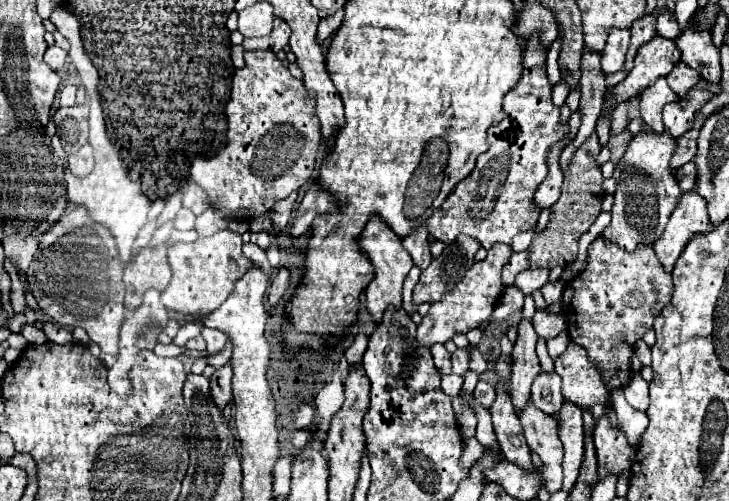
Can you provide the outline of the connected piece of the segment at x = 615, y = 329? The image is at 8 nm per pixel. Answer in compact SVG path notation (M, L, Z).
M598 237L588 247L588 265L584 271L580 271L572 281L566 283L562 293L562 313L566 317L568 335L574 343L586 349L588 359L600 369L602 381L606 389L612 393L616 389L622 389L630 377L632 377L632 353L634 343L644 337L646 331L652 329L652 323L656 315L666 307L672 299L672 277L660 267L660 261L656 259L656 253L650 243L640 243L634 251L624 251L610 243L604 237Z

